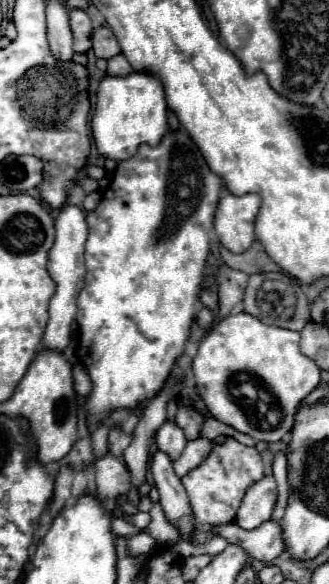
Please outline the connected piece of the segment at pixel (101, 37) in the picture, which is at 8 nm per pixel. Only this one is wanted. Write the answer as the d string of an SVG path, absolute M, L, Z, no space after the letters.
M98 26L92 32L92 50L98 58L112 58L116 54L120 54L120 46L116 36L112 34L112 30L108 26Z

